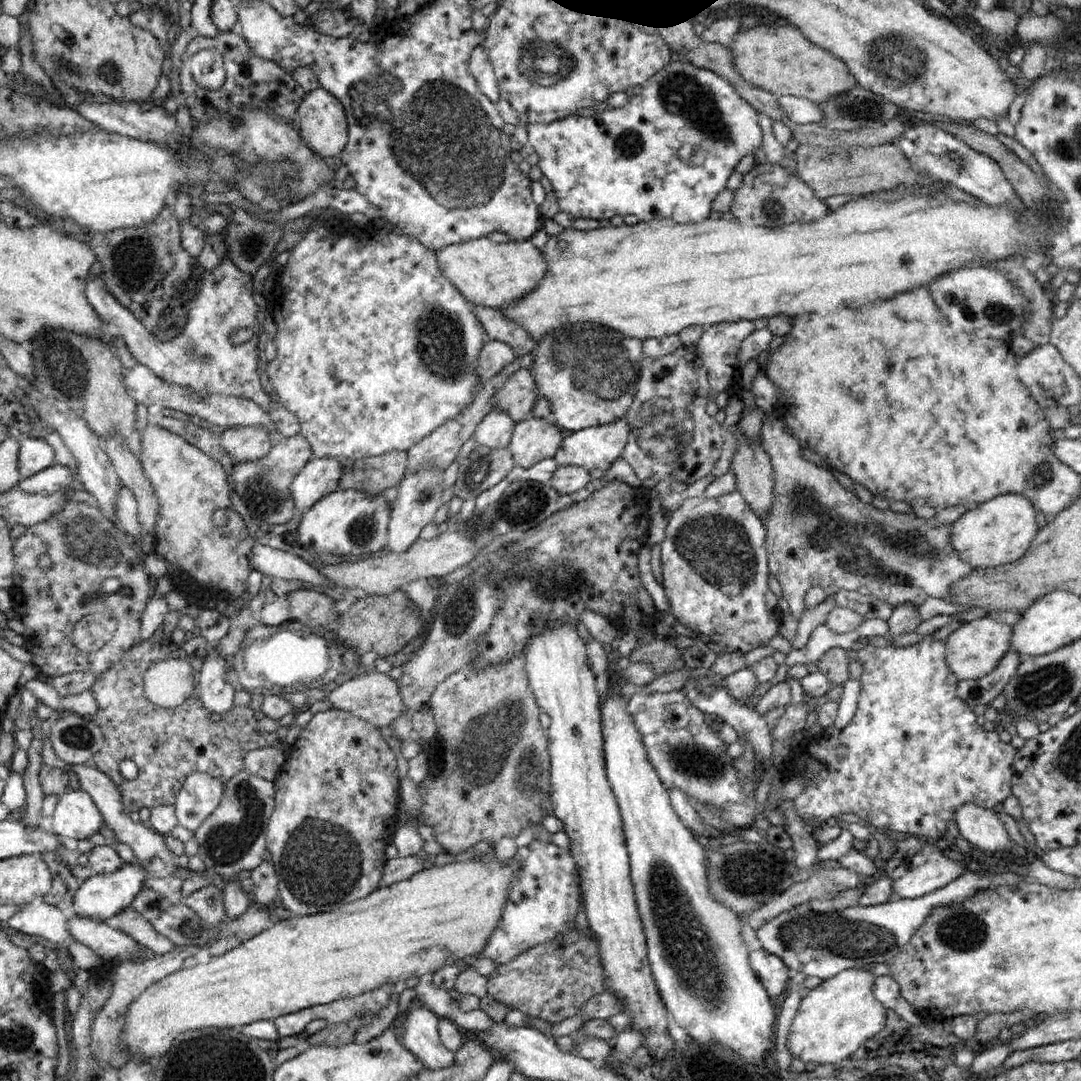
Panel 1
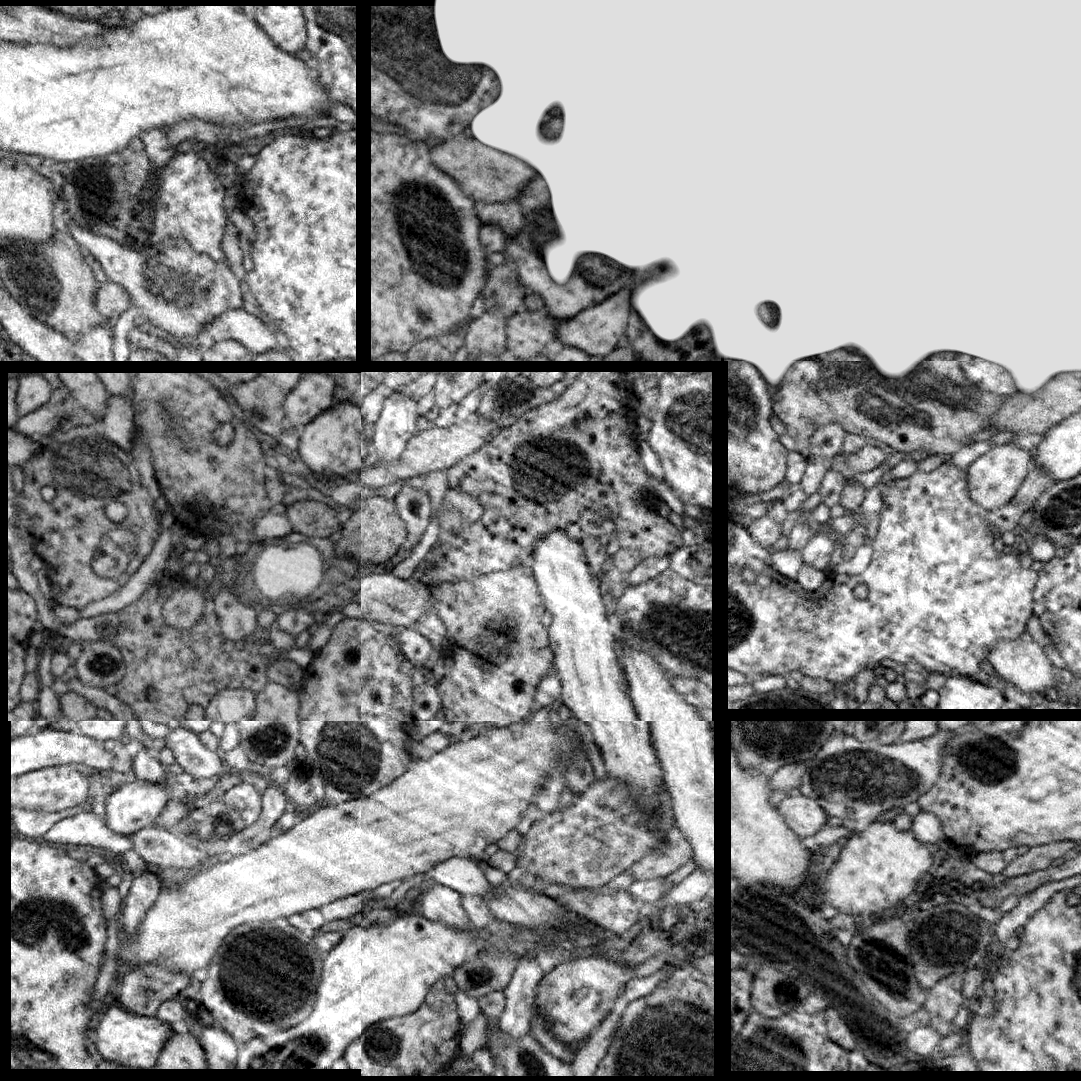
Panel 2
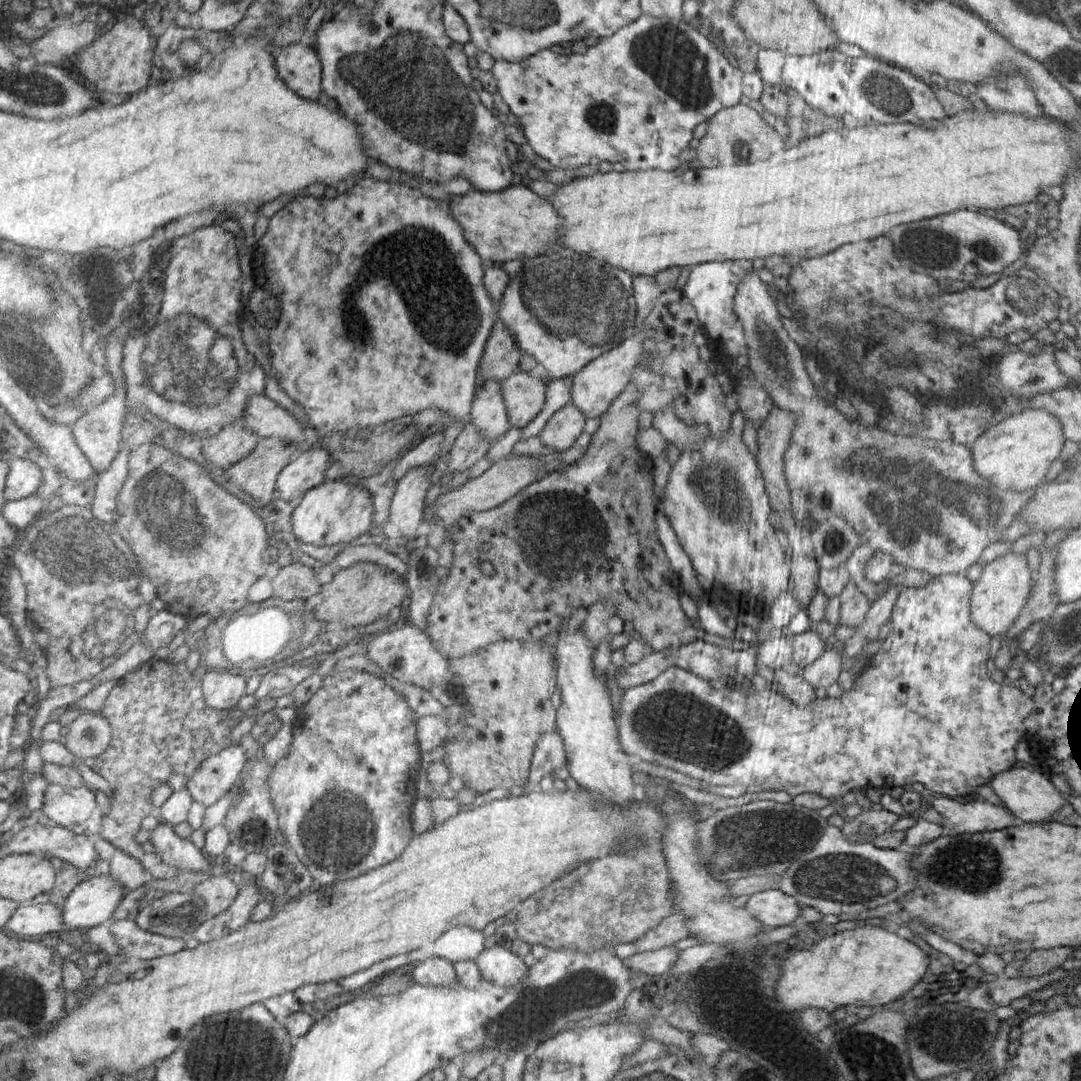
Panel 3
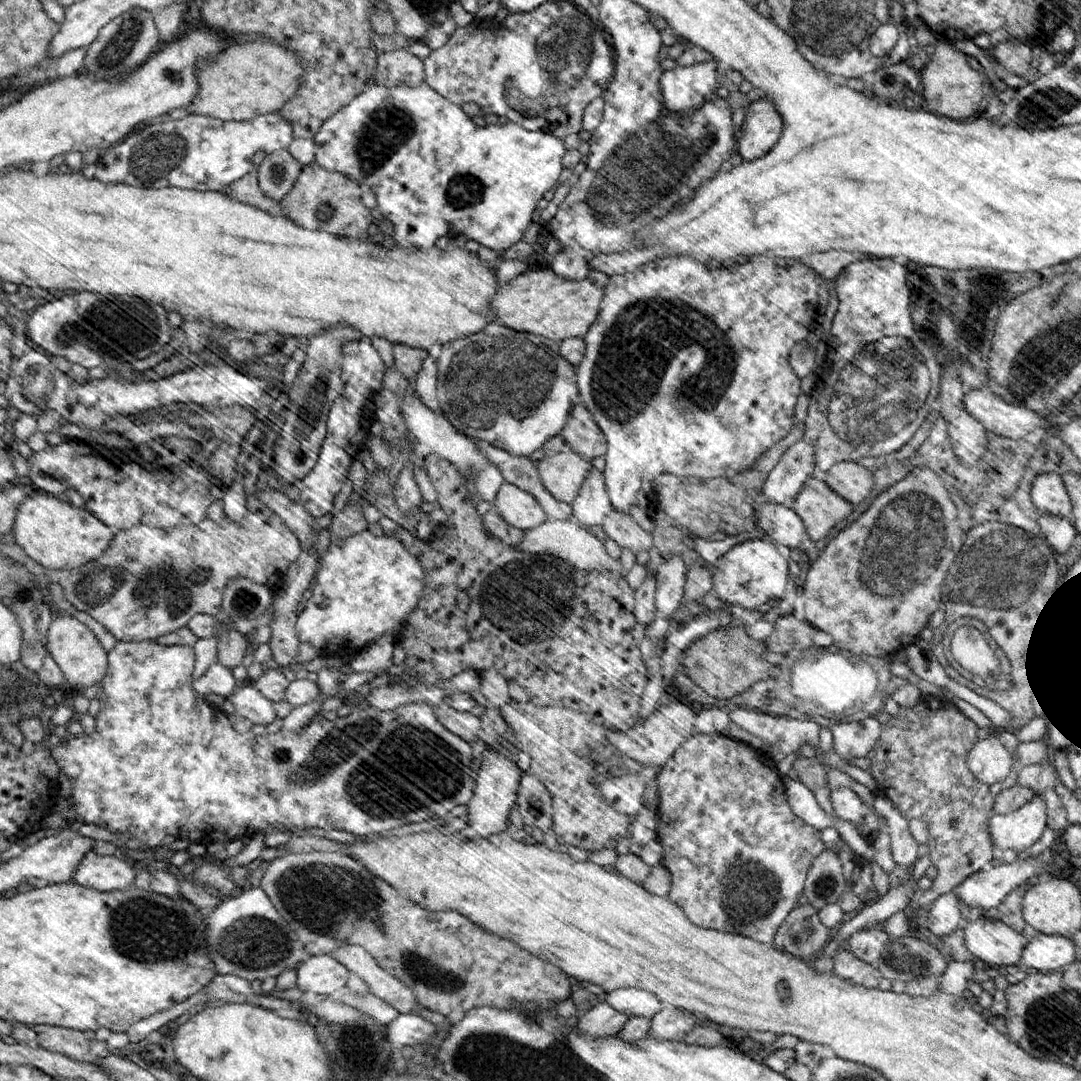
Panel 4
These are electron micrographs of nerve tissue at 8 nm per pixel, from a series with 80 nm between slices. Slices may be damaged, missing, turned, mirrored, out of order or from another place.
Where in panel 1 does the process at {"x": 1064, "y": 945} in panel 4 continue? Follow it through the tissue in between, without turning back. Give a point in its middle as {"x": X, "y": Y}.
{"x": 40, "y": 919}

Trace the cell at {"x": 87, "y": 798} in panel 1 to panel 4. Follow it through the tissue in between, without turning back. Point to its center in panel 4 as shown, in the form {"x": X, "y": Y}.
{"x": 1017, "y": 831}

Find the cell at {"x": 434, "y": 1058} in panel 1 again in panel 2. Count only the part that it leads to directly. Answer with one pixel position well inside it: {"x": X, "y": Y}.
{"x": 439, "y": 904}

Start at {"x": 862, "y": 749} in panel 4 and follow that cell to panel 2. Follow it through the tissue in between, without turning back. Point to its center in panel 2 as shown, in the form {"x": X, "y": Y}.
{"x": 237, "y": 621}

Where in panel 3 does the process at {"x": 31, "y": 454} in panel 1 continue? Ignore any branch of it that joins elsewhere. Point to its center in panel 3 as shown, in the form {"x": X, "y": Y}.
{"x": 24, "y": 478}

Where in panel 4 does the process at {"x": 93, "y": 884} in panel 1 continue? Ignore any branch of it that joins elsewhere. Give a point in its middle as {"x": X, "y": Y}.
{"x": 996, "y": 944}

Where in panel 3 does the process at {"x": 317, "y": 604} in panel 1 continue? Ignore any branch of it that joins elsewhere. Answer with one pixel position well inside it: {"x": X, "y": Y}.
{"x": 293, "y": 582}

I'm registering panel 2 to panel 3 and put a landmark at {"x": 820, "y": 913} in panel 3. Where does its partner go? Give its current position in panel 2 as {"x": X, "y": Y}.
{"x": 836, "y": 816}

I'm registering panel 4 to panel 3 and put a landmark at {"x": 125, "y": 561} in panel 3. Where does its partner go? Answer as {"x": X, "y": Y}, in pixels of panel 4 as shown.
{"x": 949, "y": 581}

